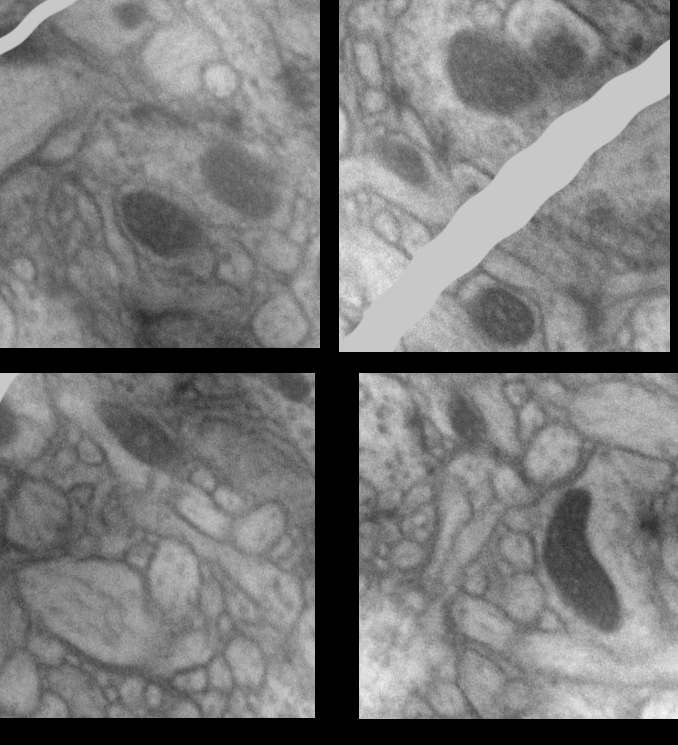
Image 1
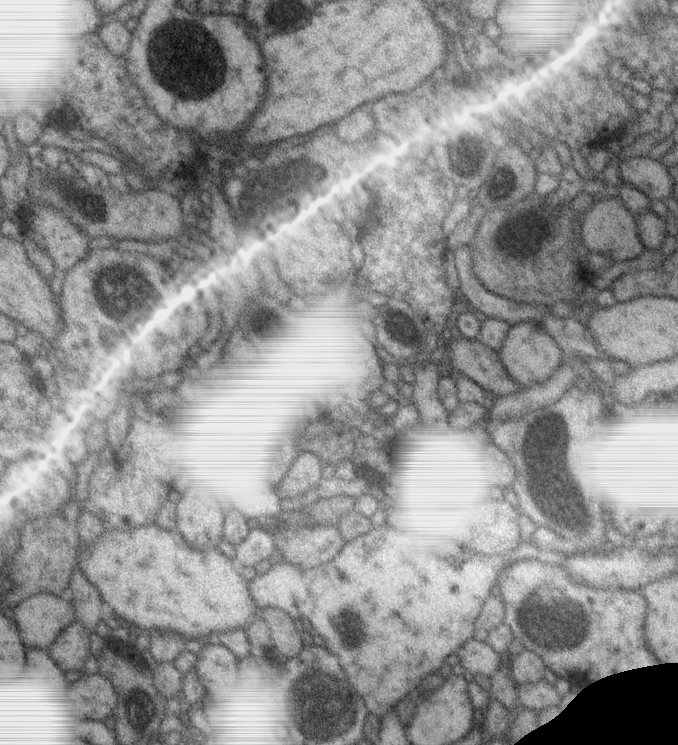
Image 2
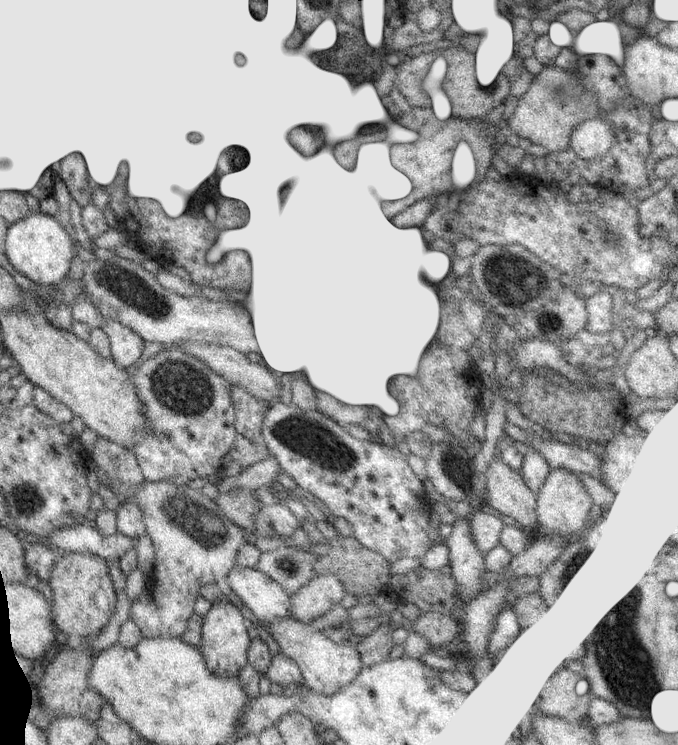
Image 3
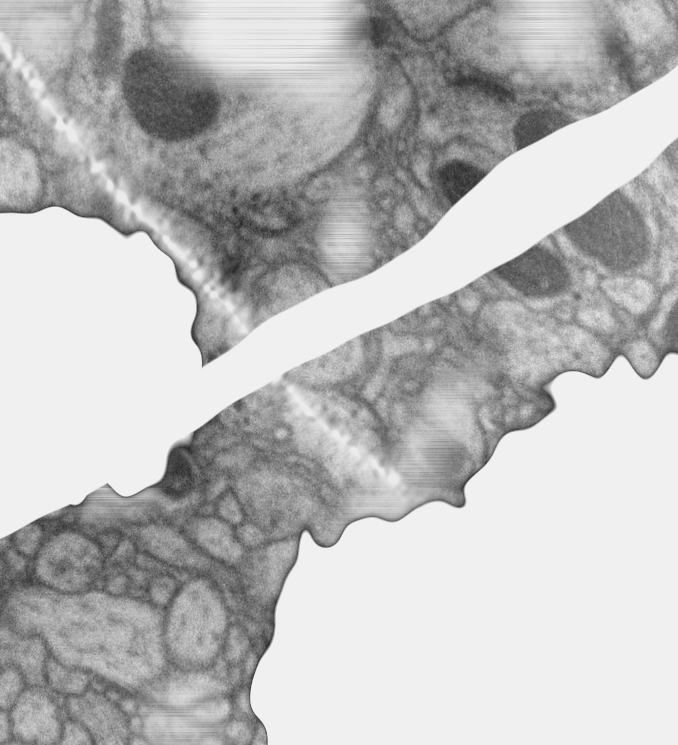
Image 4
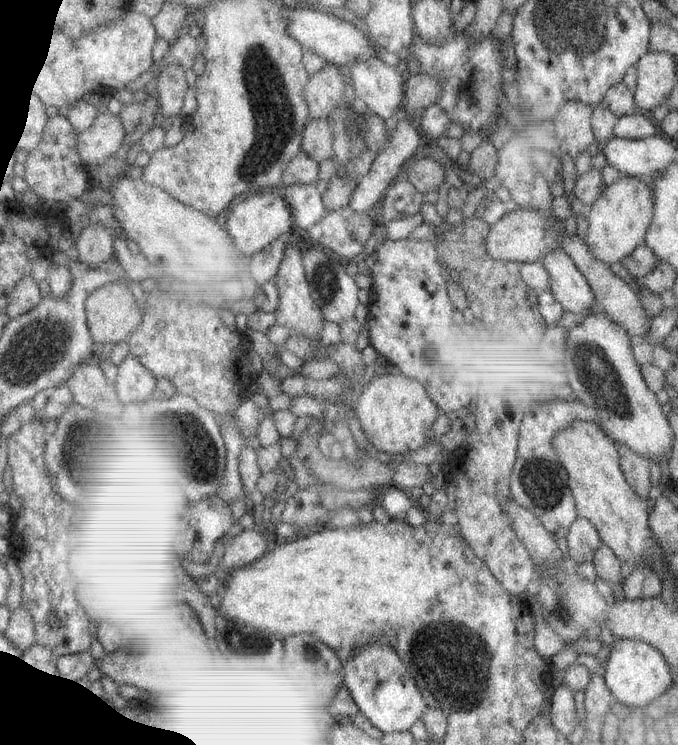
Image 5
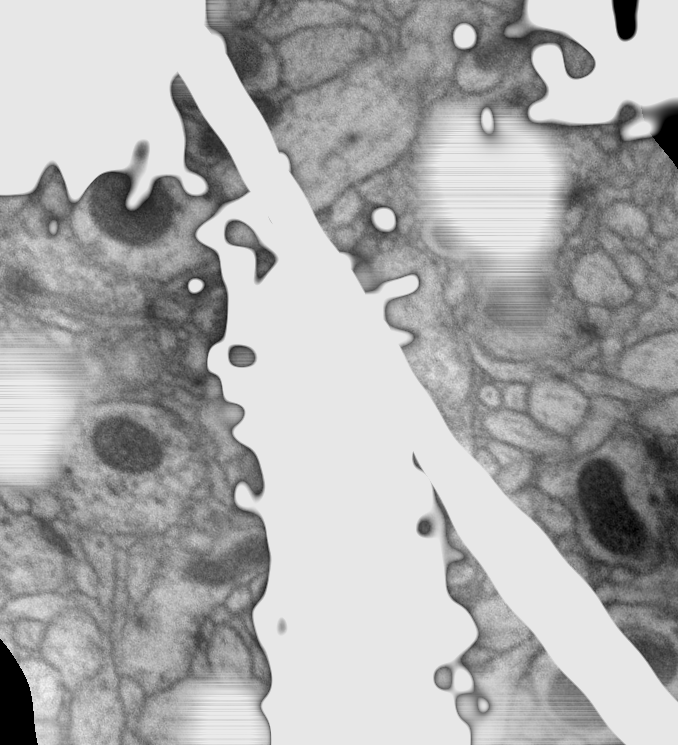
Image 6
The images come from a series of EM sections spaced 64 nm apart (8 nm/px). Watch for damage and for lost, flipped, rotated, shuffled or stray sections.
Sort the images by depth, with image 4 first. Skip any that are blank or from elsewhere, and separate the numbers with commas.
4, 5, 1, 3, 2, 6

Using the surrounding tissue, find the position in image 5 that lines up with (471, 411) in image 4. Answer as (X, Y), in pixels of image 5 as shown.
(280, 309)

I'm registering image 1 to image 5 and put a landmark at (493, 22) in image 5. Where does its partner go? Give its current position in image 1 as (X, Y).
(385, 713)

